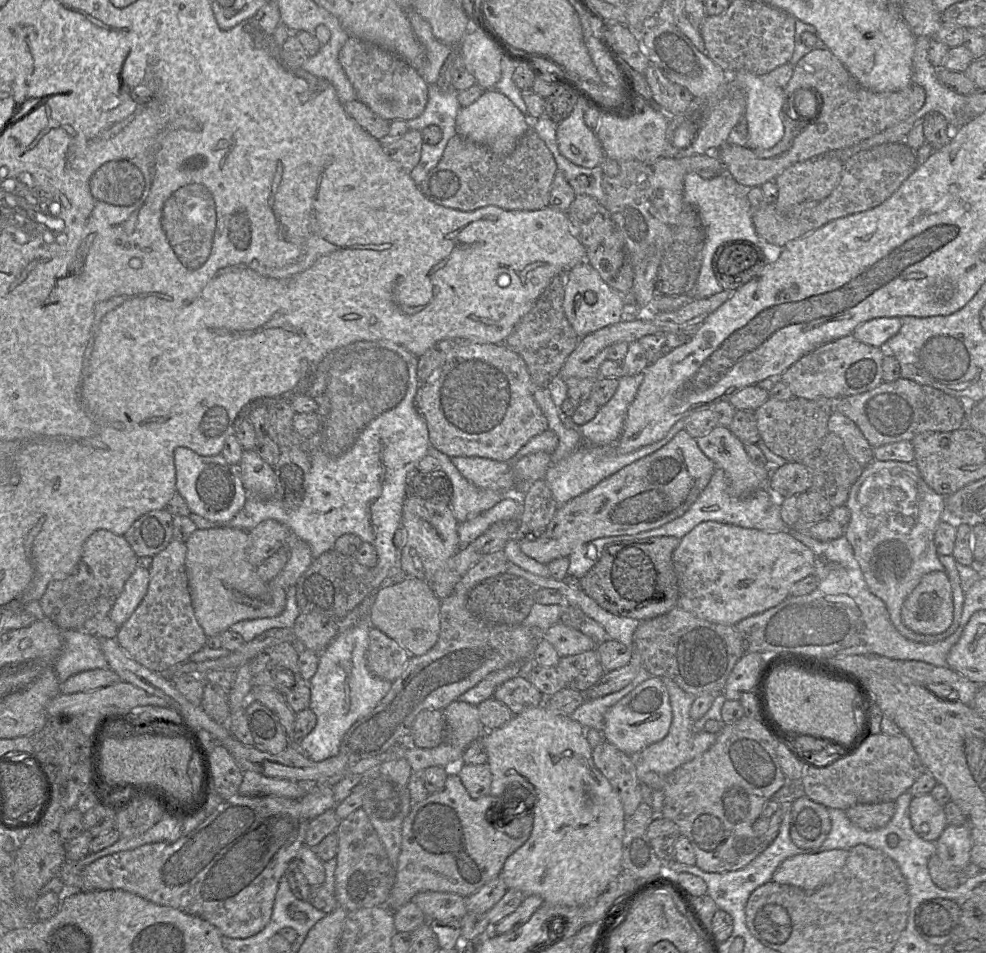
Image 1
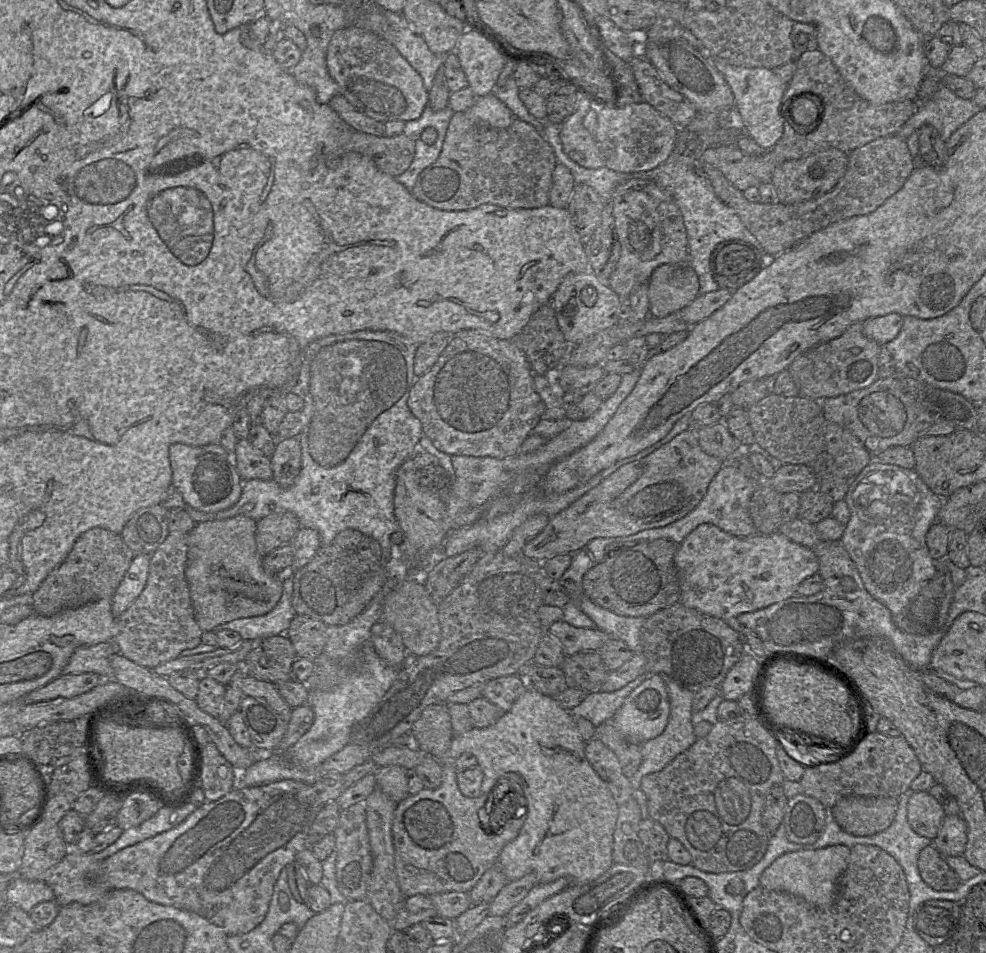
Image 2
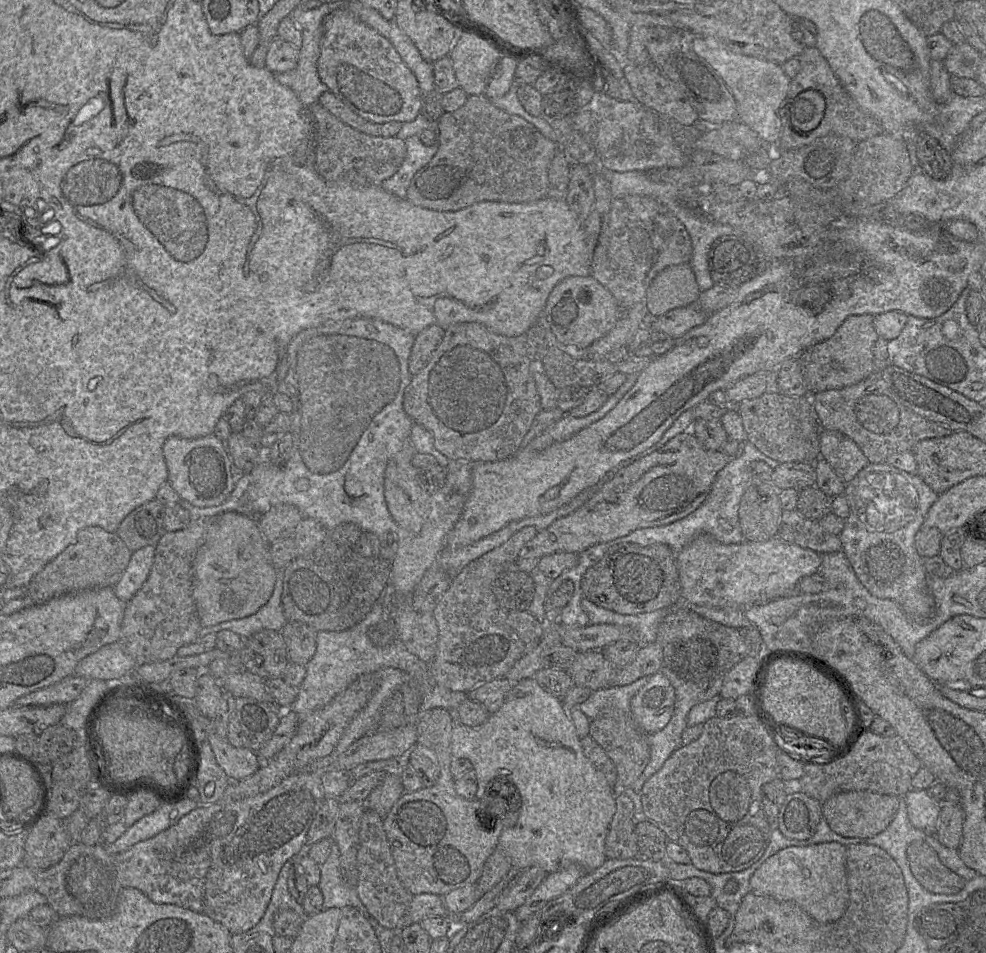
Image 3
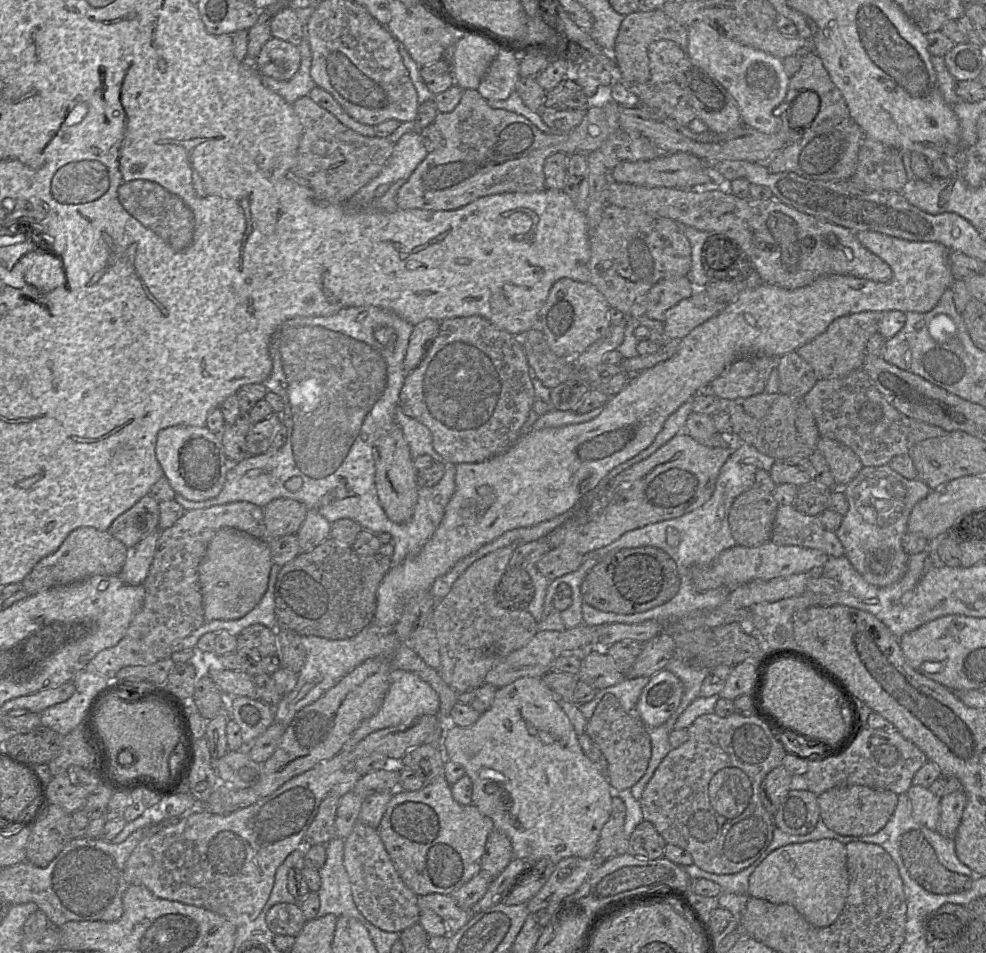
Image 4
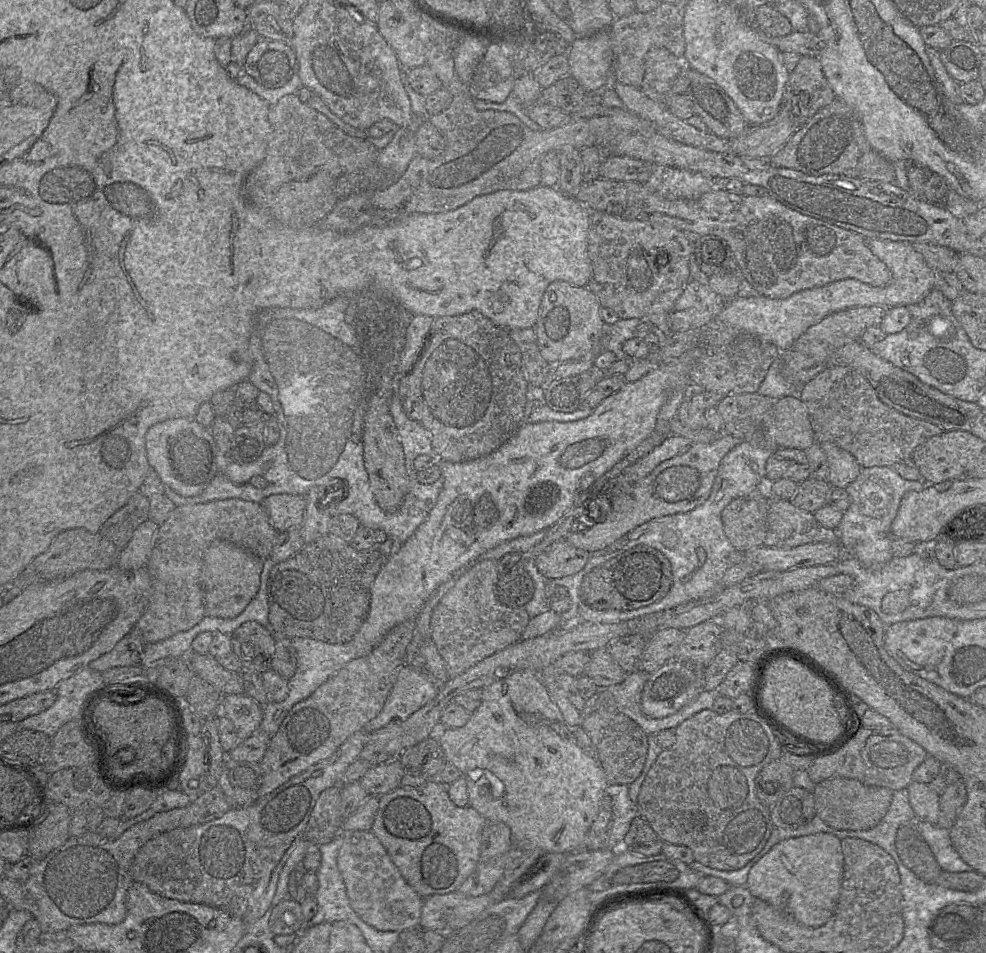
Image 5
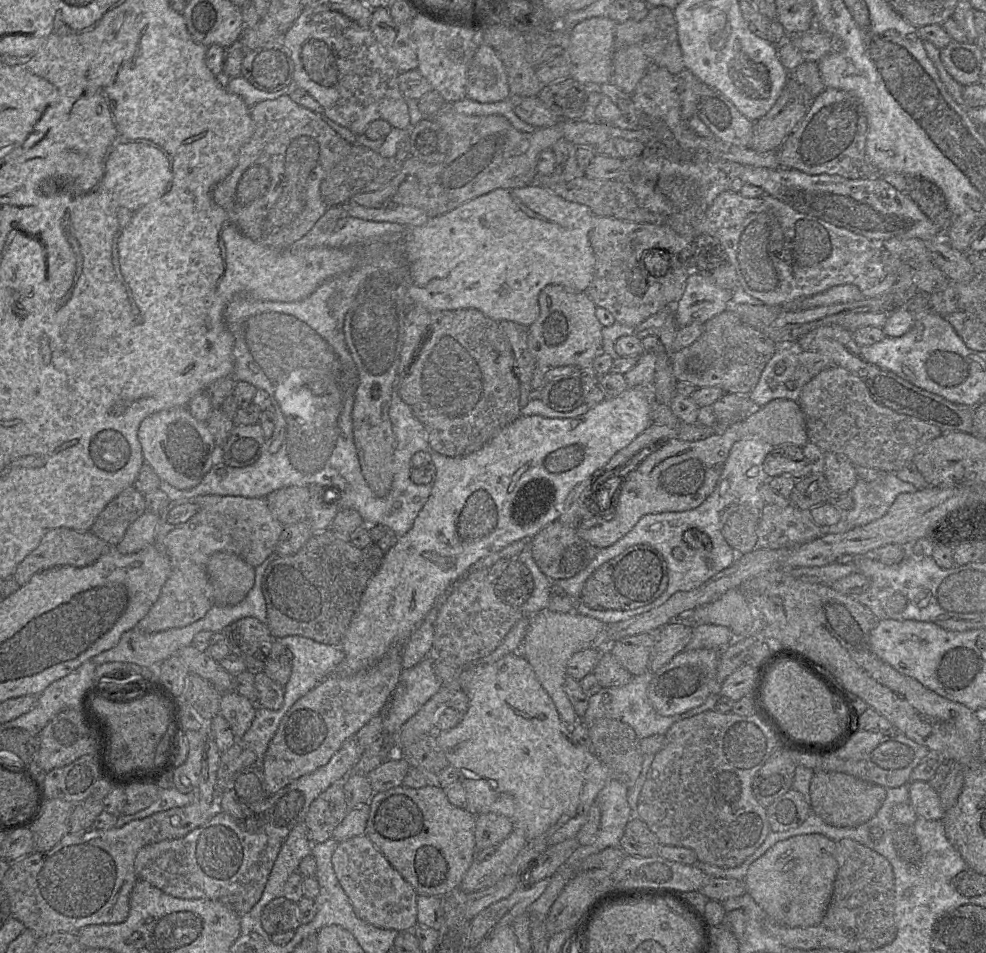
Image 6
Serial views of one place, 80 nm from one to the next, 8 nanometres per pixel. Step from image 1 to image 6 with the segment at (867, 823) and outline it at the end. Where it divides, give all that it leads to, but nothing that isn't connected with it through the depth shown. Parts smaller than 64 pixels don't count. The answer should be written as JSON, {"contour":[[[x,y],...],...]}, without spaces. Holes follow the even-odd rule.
{"contour":[[[815,771],[810,783],[810,805],[812,812],[830,825],[856,827],[876,815],[885,801],[886,790],[880,785],[845,773]]]}

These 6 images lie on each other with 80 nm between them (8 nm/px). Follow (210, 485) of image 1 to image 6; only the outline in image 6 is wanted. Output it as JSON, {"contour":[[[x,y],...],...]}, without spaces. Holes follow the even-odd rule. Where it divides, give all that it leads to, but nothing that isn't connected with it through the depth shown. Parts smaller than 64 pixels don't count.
{"contour":[[[176,407],[146,417],[138,429],[144,462],[148,463],[161,481],[178,489],[197,486],[219,460],[219,449],[205,422],[194,418],[188,407]]]}

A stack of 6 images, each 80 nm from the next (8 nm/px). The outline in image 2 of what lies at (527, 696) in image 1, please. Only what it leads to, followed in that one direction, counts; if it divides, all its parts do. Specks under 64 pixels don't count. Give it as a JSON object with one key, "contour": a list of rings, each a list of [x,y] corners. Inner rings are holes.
{"contour":[[[519,674],[504,676],[485,683],[482,697],[507,712],[528,687],[526,679]]]}

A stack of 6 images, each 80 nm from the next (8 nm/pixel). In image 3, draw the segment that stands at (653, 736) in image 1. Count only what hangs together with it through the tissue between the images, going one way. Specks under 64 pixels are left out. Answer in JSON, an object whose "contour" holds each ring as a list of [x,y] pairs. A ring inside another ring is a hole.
{"contour":[[[658,671],[631,699],[631,718],[641,732],[652,734],[668,724],[674,704],[675,690],[669,679]]]}

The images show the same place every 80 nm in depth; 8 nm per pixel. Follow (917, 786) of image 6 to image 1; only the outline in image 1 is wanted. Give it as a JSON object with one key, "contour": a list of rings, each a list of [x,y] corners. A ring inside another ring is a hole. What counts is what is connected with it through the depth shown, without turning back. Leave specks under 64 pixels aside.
{"contour":[[[929,793],[912,796],[909,819],[915,833],[927,841],[935,841],[947,825],[943,805]]]}

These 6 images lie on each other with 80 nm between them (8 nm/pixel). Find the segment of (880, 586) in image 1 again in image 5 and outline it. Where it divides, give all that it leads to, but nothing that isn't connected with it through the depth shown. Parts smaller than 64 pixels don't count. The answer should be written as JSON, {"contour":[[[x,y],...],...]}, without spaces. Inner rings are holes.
{"contour":[[[891,467],[863,468],[857,479],[845,490],[850,496],[850,506],[836,528],[838,540],[851,557],[864,567],[877,570],[894,558],[892,551],[891,524],[897,514],[903,496],[910,491],[922,491],[926,484],[922,481],[903,479]]]}

